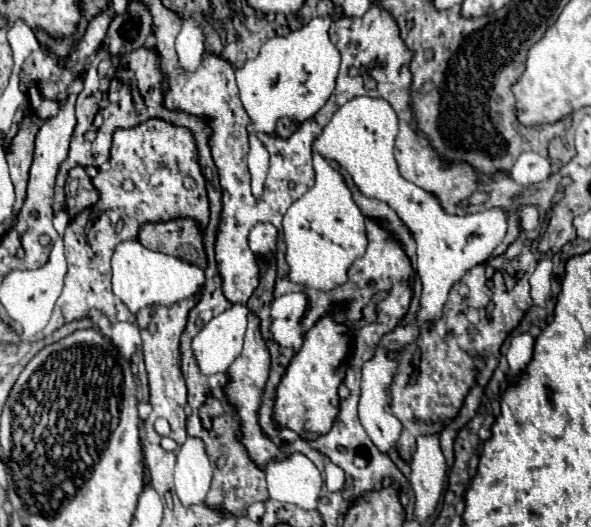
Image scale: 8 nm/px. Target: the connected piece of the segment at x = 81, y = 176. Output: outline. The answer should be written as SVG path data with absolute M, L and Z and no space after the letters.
M75 166L69 170L65 182L65 206L71 218L81 214L87 208L93 208L99 200L99 190L93 186L83 166Z

